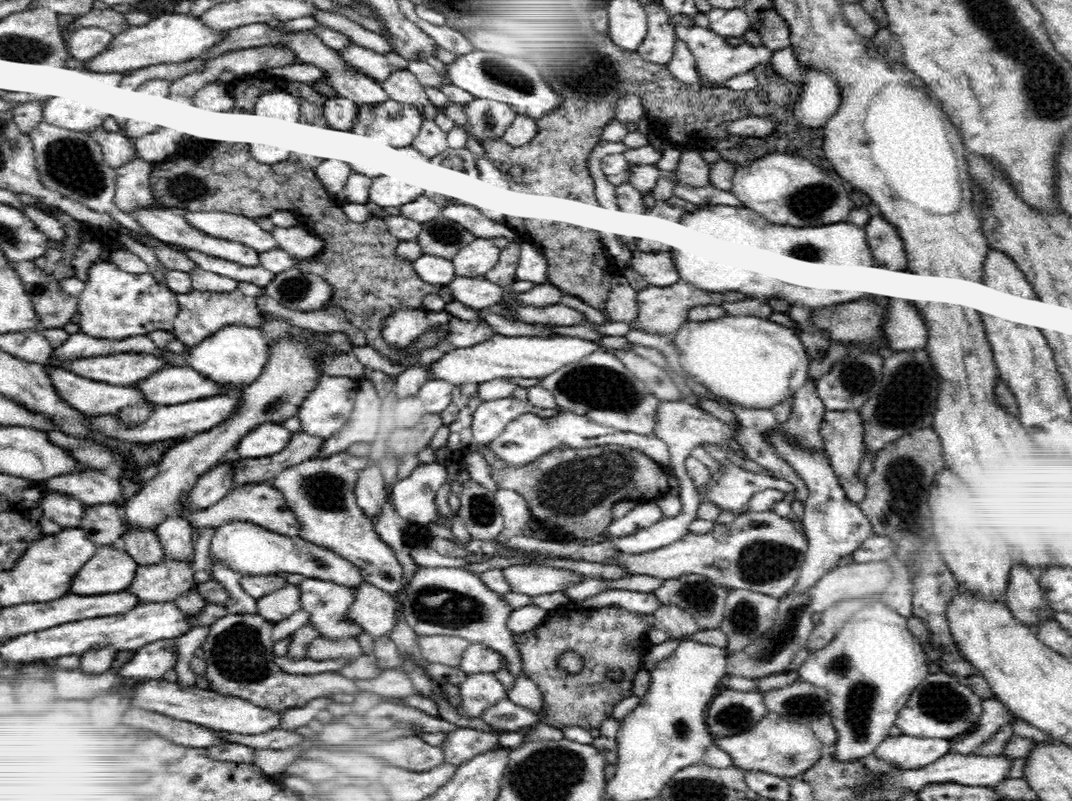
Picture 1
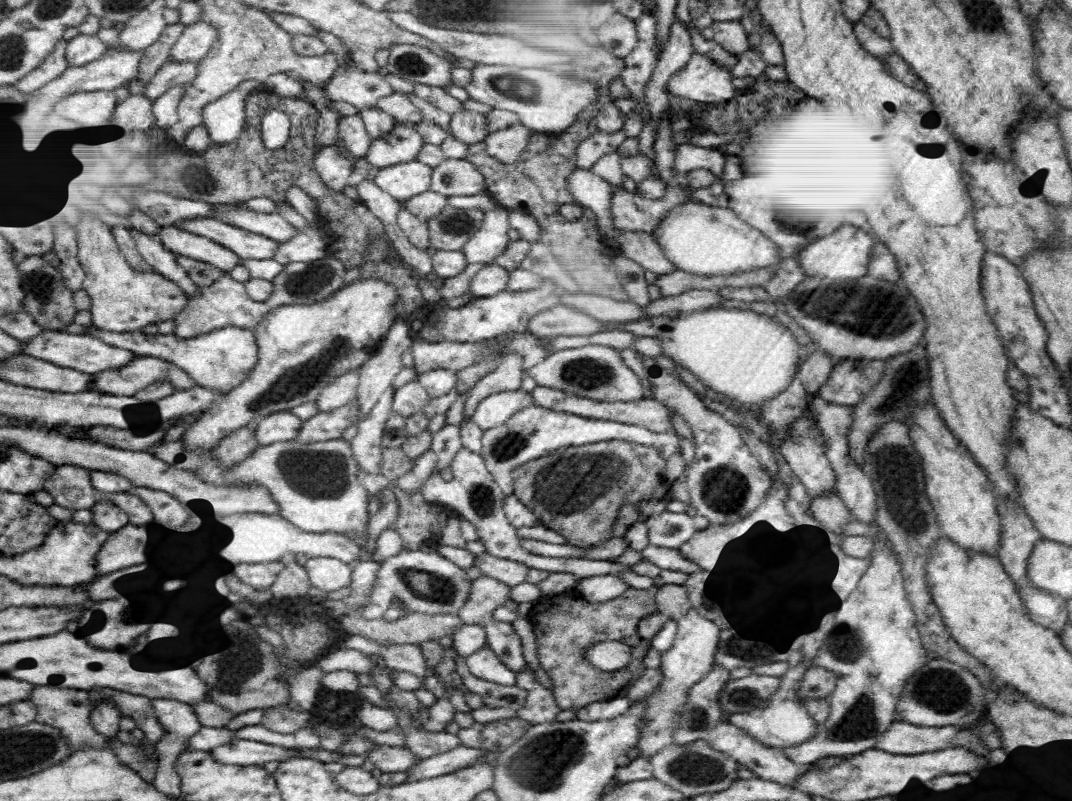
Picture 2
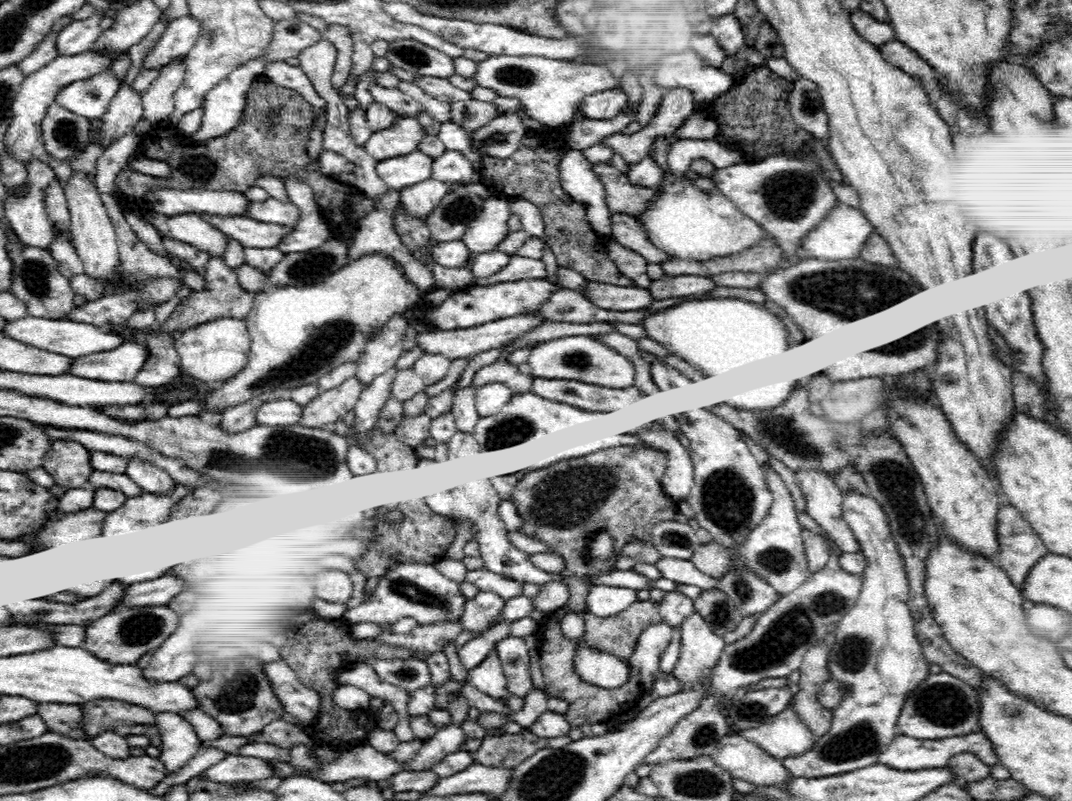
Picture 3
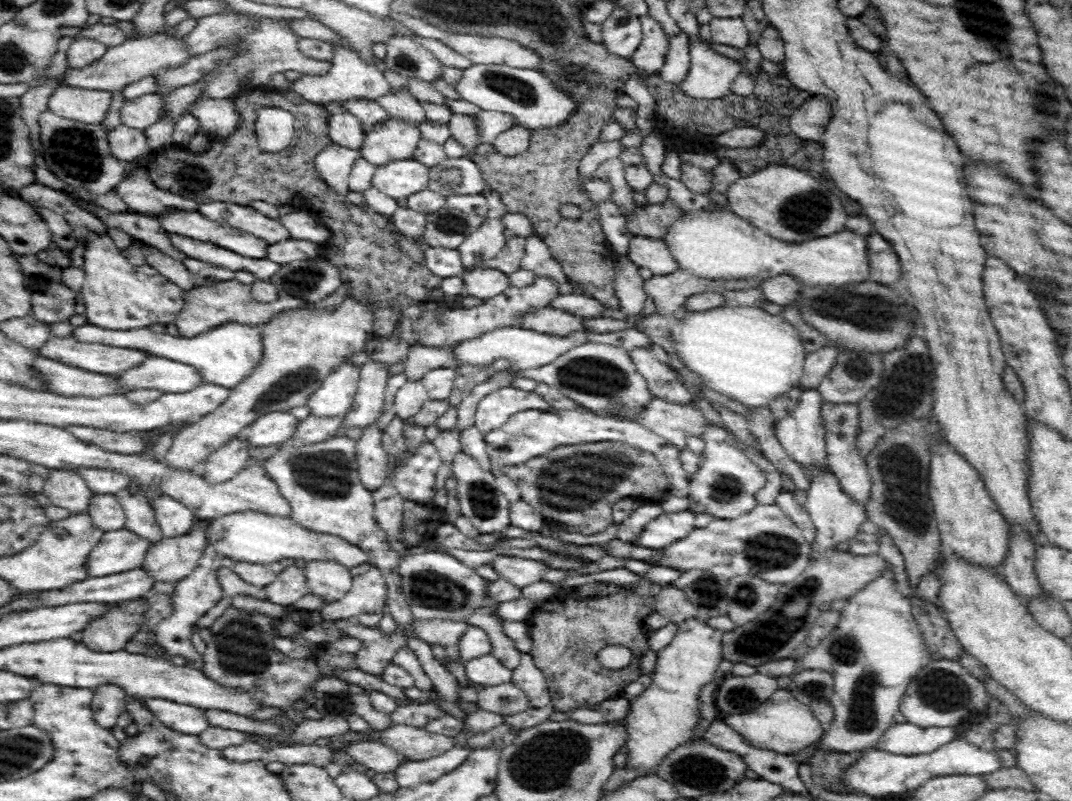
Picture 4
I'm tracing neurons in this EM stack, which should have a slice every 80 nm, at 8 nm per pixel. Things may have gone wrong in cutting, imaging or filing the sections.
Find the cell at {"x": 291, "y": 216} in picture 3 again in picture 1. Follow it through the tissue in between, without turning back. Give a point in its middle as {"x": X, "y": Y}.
{"x": 228, "y": 227}

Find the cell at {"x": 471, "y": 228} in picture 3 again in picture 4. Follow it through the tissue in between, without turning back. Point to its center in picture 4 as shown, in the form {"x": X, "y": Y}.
{"x": 485, "y": 244}

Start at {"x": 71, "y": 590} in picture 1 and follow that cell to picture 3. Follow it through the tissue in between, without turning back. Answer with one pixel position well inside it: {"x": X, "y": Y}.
{"x": 139, "y": 517}

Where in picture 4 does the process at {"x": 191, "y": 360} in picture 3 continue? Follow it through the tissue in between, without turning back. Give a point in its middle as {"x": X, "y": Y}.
{"x": 226, "y": 356}

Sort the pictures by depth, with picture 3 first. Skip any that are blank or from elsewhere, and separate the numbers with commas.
3, 2, 4, 1

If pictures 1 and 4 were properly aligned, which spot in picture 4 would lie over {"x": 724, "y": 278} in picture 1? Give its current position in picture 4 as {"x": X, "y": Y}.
{"x": 726, "y": 267}

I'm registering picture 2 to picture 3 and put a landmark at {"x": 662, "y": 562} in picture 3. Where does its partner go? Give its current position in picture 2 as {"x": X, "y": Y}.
{"x": 659, "y": 551}

